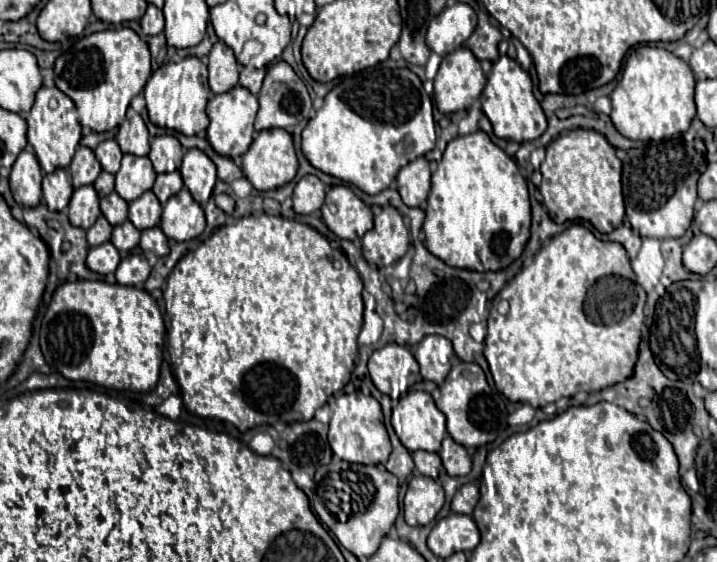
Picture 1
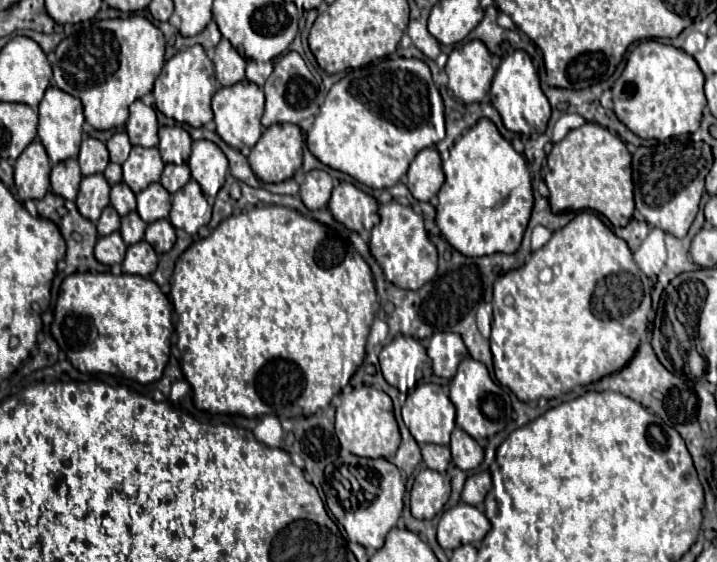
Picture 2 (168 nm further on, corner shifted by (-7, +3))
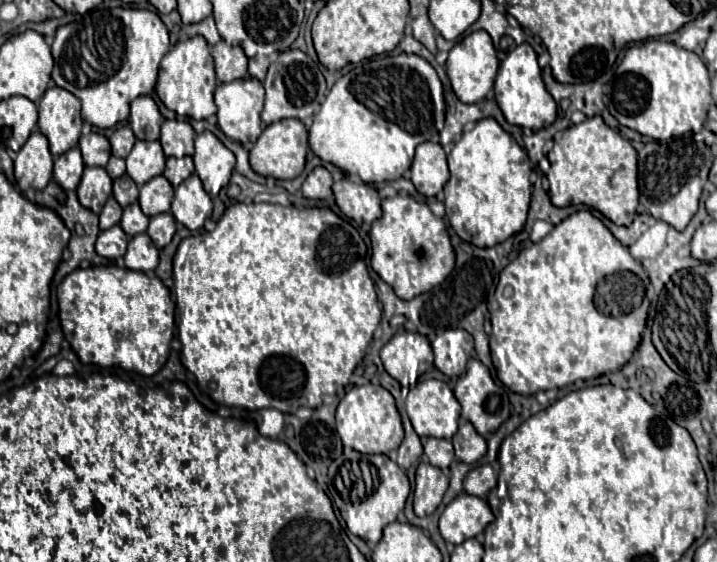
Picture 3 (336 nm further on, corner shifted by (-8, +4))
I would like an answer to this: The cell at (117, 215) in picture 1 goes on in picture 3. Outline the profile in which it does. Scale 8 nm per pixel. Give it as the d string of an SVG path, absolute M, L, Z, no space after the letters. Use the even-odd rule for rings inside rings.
M123 174L121 178L113 180L113 198L119 202L121 208L125 208L125 206L137 202L139 188L127 174Z

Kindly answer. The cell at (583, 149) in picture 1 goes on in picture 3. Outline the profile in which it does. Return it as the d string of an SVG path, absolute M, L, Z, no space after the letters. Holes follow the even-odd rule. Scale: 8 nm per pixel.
M601 116L587 118L581 124L567 128L547 154L551 164L546 174L551 203L559 208L569 204L585 204L599 210L613 224L629 226L635 218L639 188L637 188L637 152L627 138L611 130Z

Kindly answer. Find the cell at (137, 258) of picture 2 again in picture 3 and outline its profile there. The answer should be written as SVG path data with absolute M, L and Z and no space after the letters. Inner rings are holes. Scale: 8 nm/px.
M137 234L129 240L127 254L123 260L129 270L153 272L159 264L159 250L155 248L155 244L147 234Z

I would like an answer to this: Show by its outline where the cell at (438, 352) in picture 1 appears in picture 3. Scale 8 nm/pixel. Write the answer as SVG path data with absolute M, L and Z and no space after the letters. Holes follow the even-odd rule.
M447 330L433 340L435 366L445 376L461 376L465 372L465 364L473 354L473 338L465 330Z

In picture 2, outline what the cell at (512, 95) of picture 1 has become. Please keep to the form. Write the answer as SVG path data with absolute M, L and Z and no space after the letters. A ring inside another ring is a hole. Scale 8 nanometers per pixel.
M518 49L500 63L492 81L490 97L492 97L492 105L496 107L496 111L504 121L504 127L510 129L512 133L530 137L530 135L542 135L546 131L550 119L550 103L540 89L536 67L532 65L532 59L526 51Z

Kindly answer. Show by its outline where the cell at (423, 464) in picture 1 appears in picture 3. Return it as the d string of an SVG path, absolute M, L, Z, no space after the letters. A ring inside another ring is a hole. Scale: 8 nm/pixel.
M429 438L425 442L425 456L433 466L441 468L443 472L449 472L449 464L453 460L453 446L449 440Z

